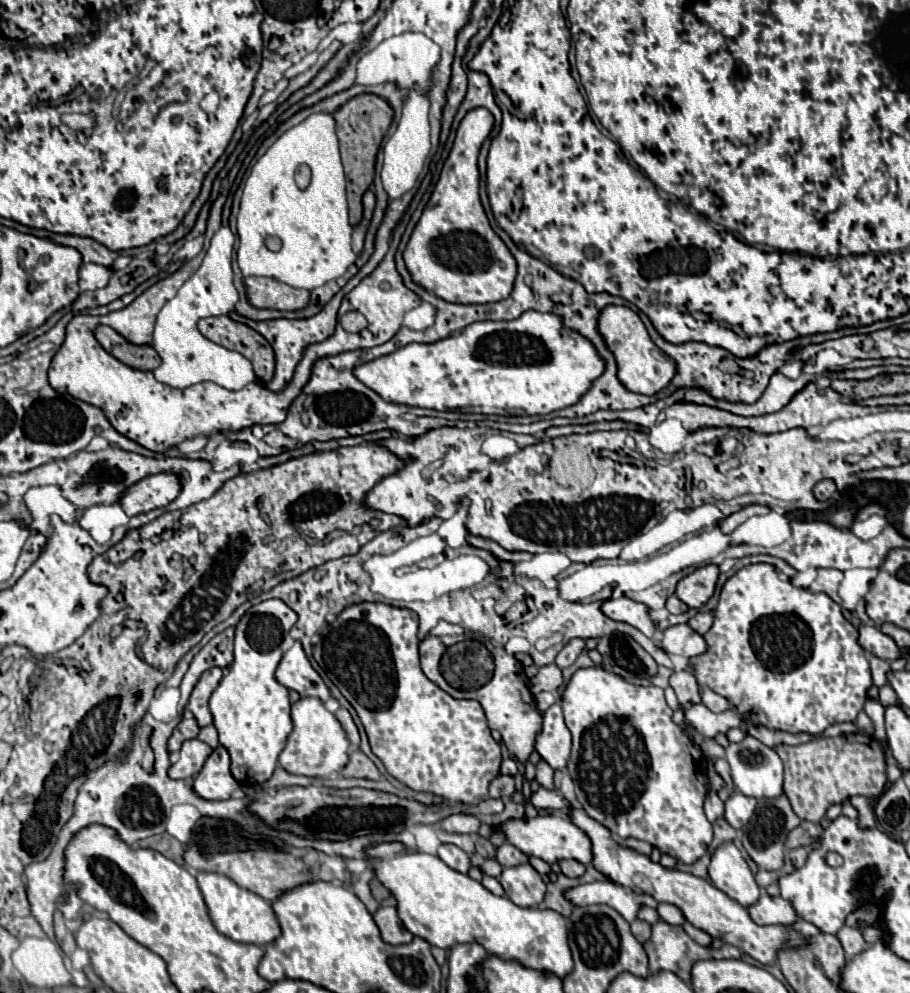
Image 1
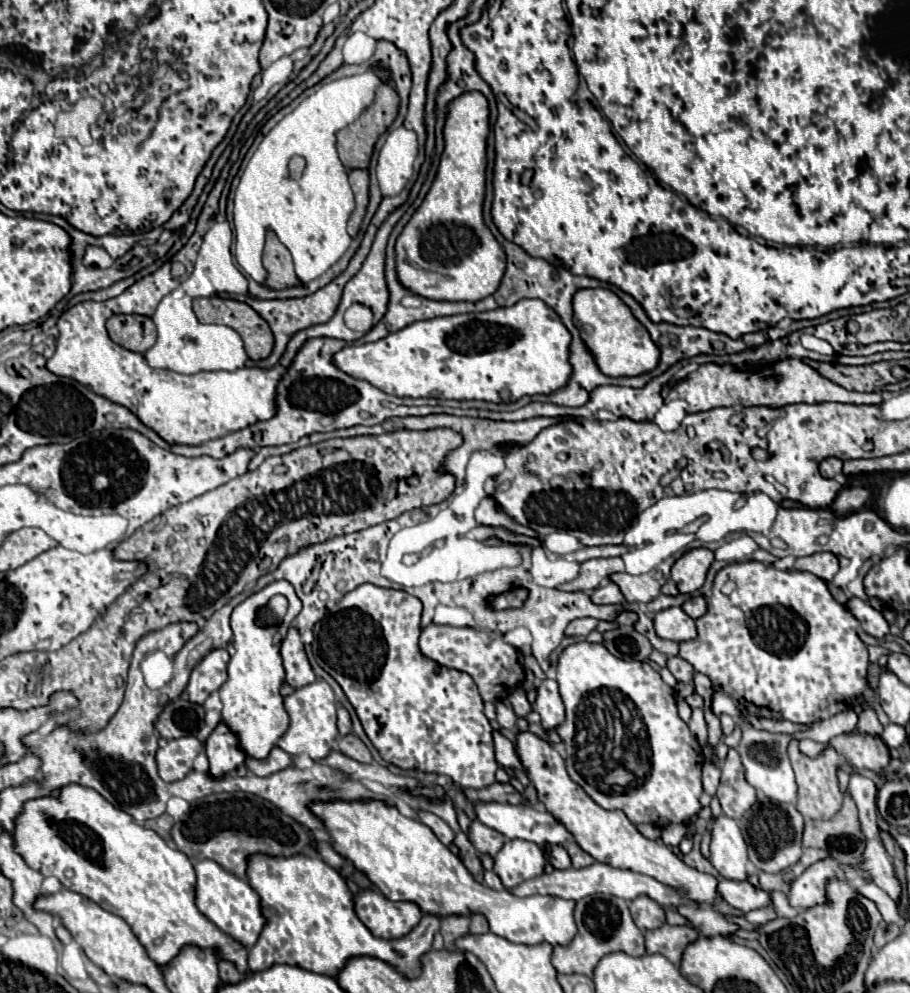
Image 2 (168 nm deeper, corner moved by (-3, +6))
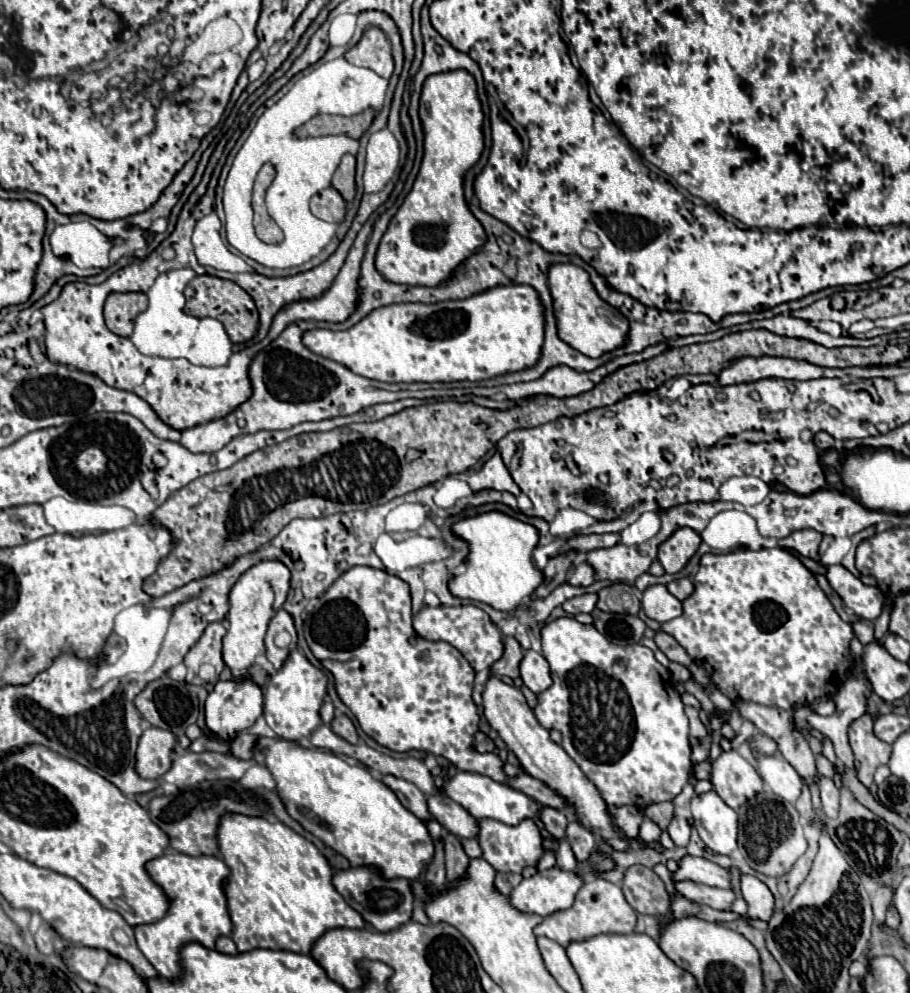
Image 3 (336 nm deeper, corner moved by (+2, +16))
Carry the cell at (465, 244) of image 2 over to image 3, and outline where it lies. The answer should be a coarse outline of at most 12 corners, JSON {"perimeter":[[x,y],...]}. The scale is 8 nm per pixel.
{"perimeter":[[465,70],[429,76],[421,170],[381,238],[389,282],[433,288],[487,240],[483,152]]}

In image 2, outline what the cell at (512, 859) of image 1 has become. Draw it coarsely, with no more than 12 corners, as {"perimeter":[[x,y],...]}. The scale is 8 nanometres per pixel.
{"perimeter":[[470,818],[468,838],[480,854],[494,856],[504,836]]}

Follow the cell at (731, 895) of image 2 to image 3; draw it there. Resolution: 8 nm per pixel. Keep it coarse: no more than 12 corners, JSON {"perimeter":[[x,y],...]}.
{"perimeter":[[685,856],[673,880],[731,888],[731,872],[707,858]]}

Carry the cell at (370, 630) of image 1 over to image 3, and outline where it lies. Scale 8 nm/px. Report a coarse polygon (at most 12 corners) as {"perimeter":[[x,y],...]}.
{"perimeter":[[355,566],[305,640],[367,736],[505,782],[475,670],[417,636],[409,584]]}

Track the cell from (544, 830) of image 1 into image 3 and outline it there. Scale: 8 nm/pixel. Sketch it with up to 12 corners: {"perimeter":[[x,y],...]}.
{"perimeter":[[457,772],[443,794],[475,818],[509,826],[541,804],[483,774]]}

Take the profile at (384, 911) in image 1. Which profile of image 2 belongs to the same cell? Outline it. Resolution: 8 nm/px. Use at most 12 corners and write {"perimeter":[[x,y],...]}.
{"perimeter":[[378,890],[354,896],[356,916],[378,938],[402,938],[422,918],[414,902]]}

